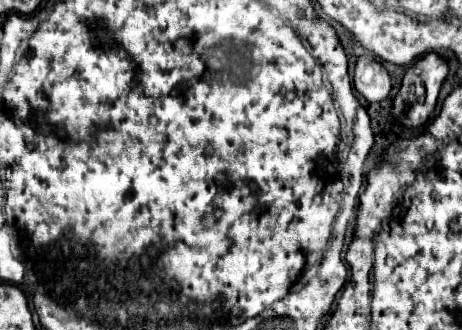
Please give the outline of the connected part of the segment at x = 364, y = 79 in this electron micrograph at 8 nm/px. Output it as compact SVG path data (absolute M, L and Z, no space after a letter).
M362 56L358 58L356 64L356 74L354 74L354 88L372 104L372 102L382 102L388 98L392 80L388 70L376 62L374 58Z

